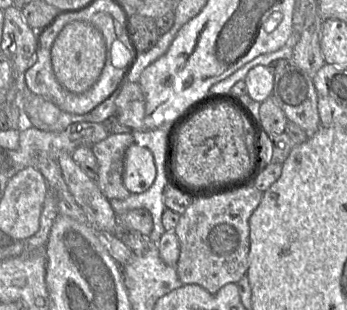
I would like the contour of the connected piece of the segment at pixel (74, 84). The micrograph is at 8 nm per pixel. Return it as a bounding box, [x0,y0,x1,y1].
[51,21,106,94]

